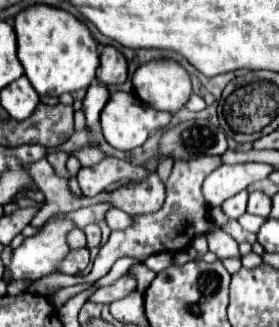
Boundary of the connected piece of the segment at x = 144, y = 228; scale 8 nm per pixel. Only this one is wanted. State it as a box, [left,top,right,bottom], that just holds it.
[82,157,220,283]

